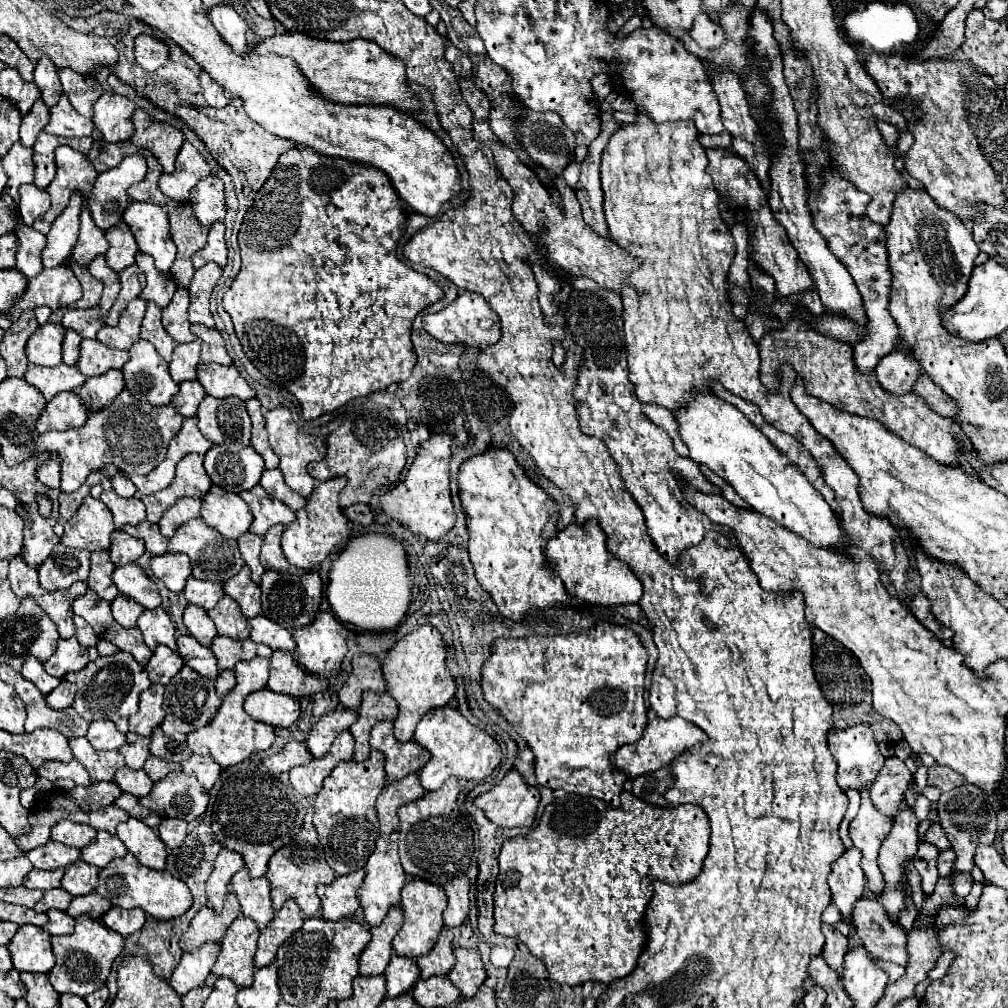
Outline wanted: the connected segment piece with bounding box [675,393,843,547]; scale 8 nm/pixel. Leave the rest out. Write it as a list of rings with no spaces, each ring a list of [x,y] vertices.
[[[697,393],[687,409],[675,413],[675,419],[679,421],[681,439],[691,451],[689,457],[725,479],[755,511],[769,515],[817,547],[843,545],[833,509],[813,489],[805,475],[799,473],[799,469],[789,463],[789,459],[777,451],[741,411],[737,411],[737,407],[725,403],[713,393]]]

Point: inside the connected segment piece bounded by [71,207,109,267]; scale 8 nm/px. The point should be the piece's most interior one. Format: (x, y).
(91, 242)

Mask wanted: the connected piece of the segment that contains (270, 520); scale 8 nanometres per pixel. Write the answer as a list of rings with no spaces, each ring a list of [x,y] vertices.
[[[255,485],[249,491],[243,491],[241,497],[251,507],[251,513],[253,513],[253,523],[249,527],[251,533],[265,535],[271,525],[277,525],[277,523],[289,525],[295,519],[295,513],[289,507],[285,507],[285,503],[281,503],[279,499],[269,497],[261,485]]]

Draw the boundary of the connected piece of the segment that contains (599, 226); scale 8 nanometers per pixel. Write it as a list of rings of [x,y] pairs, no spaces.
[[[609,95],[605,101],[605,129],[597,135],[597,139],[589,145],[589,153],[581,163],[581,177],[575,187],[575,195],[581,203],[583,219],[585,223],[599,233],[603,239],[609,239],[609,231],[605,231],[605,211],[601,211],[601,203],[605,199],[601,191],[601,175],[599,175],[599,163],[601,163],[601,151],[605,147],[605,141],[617,131],[619,123],[613,121],[613,111],[609,103],[615,99],[615,95]]]

